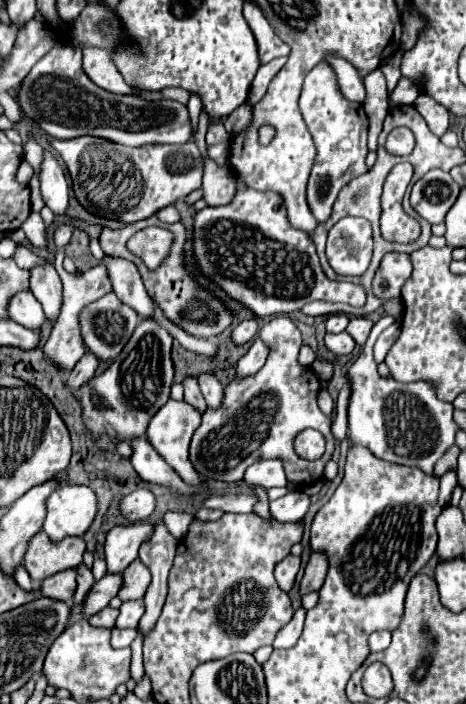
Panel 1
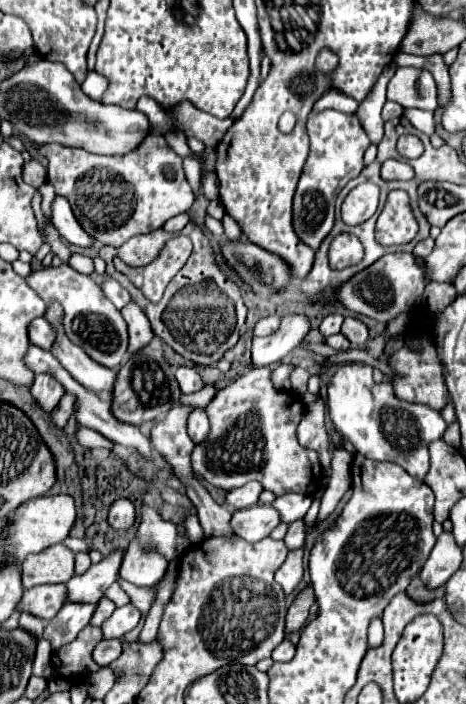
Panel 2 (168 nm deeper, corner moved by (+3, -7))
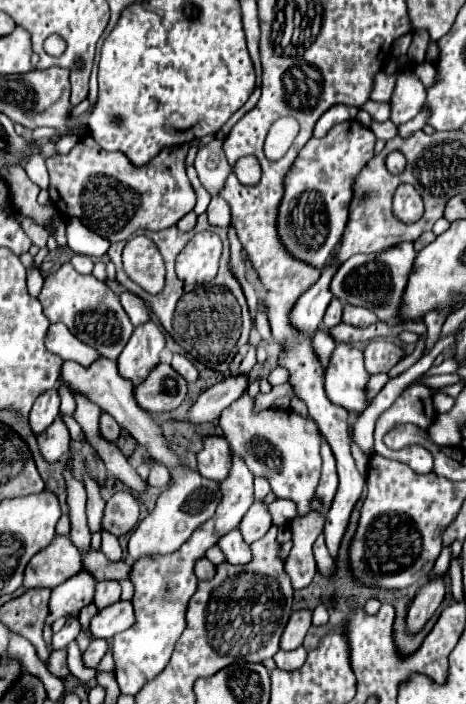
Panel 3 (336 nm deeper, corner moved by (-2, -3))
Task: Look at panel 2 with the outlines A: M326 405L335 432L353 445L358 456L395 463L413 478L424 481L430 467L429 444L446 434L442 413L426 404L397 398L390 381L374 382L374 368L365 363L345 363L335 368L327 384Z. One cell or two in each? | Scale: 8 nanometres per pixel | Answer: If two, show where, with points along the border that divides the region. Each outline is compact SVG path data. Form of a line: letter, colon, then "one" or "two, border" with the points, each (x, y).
A: one

